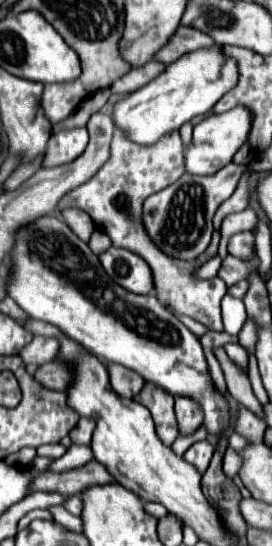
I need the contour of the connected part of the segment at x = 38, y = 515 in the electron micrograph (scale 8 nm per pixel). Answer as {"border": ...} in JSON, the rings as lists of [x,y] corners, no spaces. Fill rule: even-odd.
{"border":[[[35,509],[35,511],[29,511],[21,521],[19,521],[19,529],[25,529],[33,519],[53,519],[51,513],[47,509]]]}

